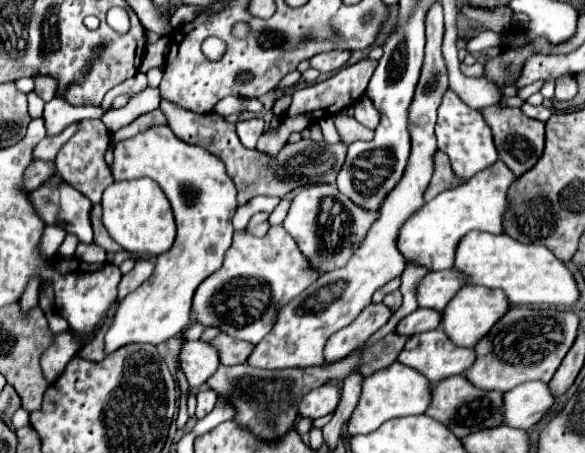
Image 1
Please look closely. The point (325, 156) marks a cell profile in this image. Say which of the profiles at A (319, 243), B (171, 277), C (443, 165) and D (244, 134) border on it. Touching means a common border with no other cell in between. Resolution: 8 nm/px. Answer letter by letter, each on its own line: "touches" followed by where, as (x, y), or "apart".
A: touches (317, 183)
B: touches (213, 155)
C: apart
D: touches (240, 140)

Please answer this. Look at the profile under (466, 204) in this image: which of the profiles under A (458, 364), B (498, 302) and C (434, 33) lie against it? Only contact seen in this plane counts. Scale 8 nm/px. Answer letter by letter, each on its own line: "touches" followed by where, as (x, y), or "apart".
A: apart
B: apart
C: touches (400, 227)

